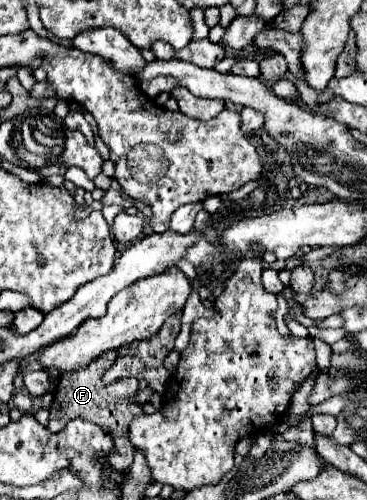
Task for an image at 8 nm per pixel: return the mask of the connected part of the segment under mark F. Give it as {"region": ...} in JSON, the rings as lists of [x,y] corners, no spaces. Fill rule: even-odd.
{"region":[[[93,368],[75,370],[75,372],[67,374],[67,376],[63,374],[59,378],[59,382],[57,382],[57,388],[55,388],[55,396],[53,396],[51,416],[49,416],[49,426],[47,428],[51,432],[59,432],[73,418],[83,418],[83,420],[95,422],[103,430],[111,432],[111,436],[115,440],[117,456],[109,458],[111,466],[115,470],[125,470],[133,462],[133,452],[135,452],[133,444],[129,440],[129,422],[143,414],[143,410],[137,408],[131,402],[133,392],[137,392],[137,380],[135,378],[121,378],[115,384],[103,386],[101,378],[103,378],[103,374],[101,372],[93,372]]]}

